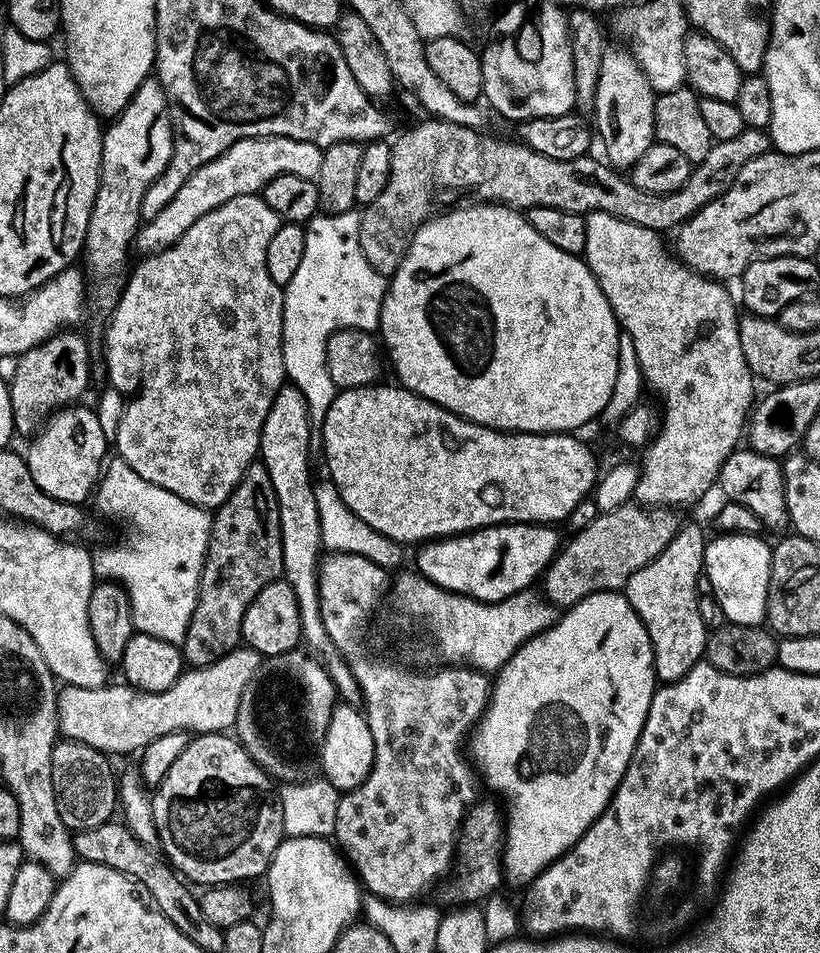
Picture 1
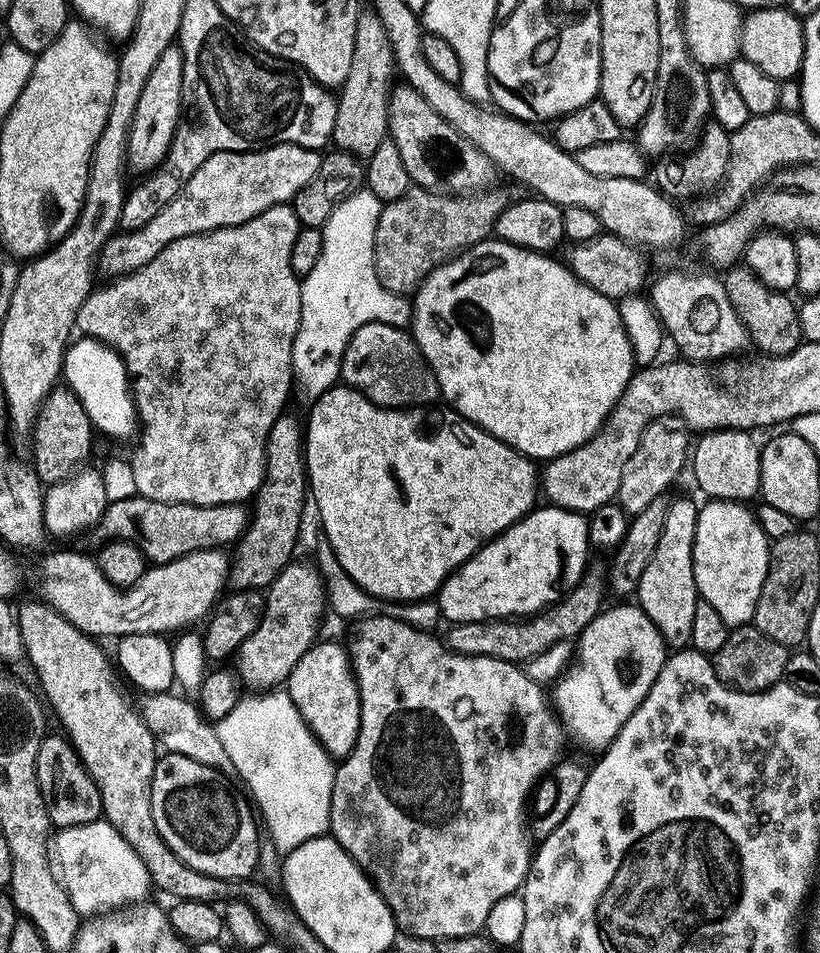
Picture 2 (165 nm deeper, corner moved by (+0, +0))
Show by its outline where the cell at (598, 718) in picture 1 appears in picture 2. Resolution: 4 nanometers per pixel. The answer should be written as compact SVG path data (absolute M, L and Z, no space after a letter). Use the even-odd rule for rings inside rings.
M620 602L617 608L605 607L586 626L586 630L575 645L575 657L558 680L555 681L556 700L554 696L554 712L559 716L564 731L572 736L584 748L593 748L596 754L610 746L612 737L617 736L622 726L638 710L638 706L646 698L650 686L654 686L654 678L662 670L665 660L670 655L662 634L646 618L643 610L632 602Z

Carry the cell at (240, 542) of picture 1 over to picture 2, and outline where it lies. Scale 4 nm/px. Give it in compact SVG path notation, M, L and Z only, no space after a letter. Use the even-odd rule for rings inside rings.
M291 410L281 412L270 426L264 447L264 481L250 504L248 529L236 541L230 556L228 584L237 592L264 590L294 559L292 551L304 520L304 500L309 499L308 469L304 466L305 425Z

